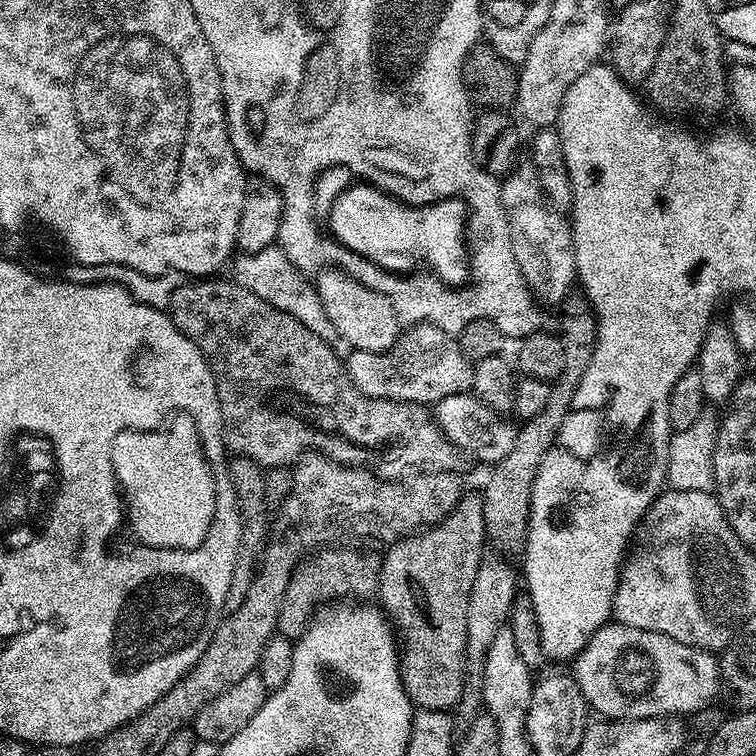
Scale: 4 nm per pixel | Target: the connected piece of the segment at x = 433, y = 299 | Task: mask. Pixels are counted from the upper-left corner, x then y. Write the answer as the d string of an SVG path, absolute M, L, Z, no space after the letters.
M467 208L467 242L471 257L470 283L467 286L453 287L433 274L397 274L383 269L372 272L371 261L351 251L343 253L342 264L344 268L356 265L356 272L360 272L364 280L380 284L380 292L385 292L391 298L395 313L403 325L432 323L458 336L470 322L488 319L494 321L507 338L525 338L532 332L541 331L542 324L536 314L538 304L518 266L514 246L476 244L476 208Z

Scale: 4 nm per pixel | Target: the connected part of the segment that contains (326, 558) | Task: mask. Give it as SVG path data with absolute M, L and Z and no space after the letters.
M340 546L321 547L312 554L317 556L309 555L293 570L290 586L286 586L286 598L282 598L282 610L278 610L276 632L279 635L299 638L308 629L316 609L325 602L332 602L337 598L368 598L377 591L381 557L363 556L360 552L347 552L344 548L336 547Z

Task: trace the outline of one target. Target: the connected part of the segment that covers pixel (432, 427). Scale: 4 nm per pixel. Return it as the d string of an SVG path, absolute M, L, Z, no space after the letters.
M192 278L182 283L174 290L173 297L170 298L168 308L172 320L180 329L182 334L189 336L198 346L198 350L208 360L208 365L212 368L212 377L216 383L216 393L220 403L220 413L224 419L224 442L229 453L237 456L250 458L254 463L260 465L265 470L271 468L284 468L295 465L296 461L309 450L319 450L323 455L329 456L331 460L338 460L342 464L353 466L367 466L375 471L381 478L400 478L413 470L420 470L427 466L432 470L442 472L464 472L470 463L467 453L463 453L457 444L450 442L448 436L436 423L436 417L425 405L415 404L410 401L384 400L378 397L368 397L356 388L351 380L345 361L336 357L335 347L331 343L324 341L314 334L313 330L307 329L296 317L276 309L270 302L263 301L262 298L252 293L249 289L235 283L231 278L216 280L220 278Z

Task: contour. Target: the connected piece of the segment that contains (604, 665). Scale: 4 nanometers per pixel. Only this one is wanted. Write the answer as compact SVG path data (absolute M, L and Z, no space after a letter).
M615 622L605 624L603 628L598 629L595 634L589 638L584 649L574 657L574 663L571 667L572 666L573 668L570 668L571 675L575 676L578 686L584 695L584 700L588 703L589 709L591 709L593 713L600 712L596 714L609 720L645 720L646 718L654 718L655 716L668 718L673 714L684 714L680 712L696 712L699 708L706 707L719 692L722 692L720 662L711 651L702 648L691 648L661 632L638 630L637 628L631 628L625 624L617 624Z

